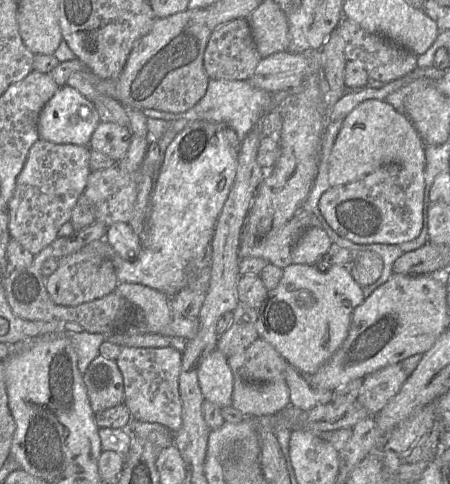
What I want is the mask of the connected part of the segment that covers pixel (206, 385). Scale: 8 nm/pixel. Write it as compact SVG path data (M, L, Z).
M217 348L201 362L198 382L204 400L214 403L220 409L232 406L234 376L226 356Z

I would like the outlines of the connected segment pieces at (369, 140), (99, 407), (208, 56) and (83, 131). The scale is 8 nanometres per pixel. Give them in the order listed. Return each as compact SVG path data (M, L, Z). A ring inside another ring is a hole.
M365 100L356 106L342 122L329 157L329 184L333 187L351 183L384 165L392 163L415 165L425 169L425 143L408 116L398 112L385 100Z
M97 356L83 374L87 395L95 414L124 402L124 381L116 361Z
M233 19L216 28L208 40L203 65L209 79L249 80L262 57L258 53L247 19Z
M65 85L59 87L41 111L38 120L38 133L41 140L54 144L88 146L99 123L99 115L93 102L77 90Z

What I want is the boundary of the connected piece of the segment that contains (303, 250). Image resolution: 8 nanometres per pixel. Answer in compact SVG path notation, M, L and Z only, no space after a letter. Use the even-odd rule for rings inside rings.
M310 227L294 246L291 257L294 264L315 265L333 244L323 228Z

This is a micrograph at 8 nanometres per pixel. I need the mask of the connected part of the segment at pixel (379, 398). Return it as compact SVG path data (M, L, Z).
M400 363L373 372L364 377L356 401L375 415L400 391L408 377Z

